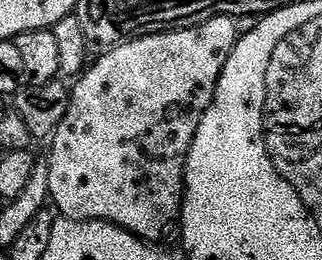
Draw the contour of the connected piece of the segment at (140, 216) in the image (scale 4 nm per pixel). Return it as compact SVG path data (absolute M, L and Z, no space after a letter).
M212 18L204 22L202 26L195 28L172 30L166 34L152 34L146 38L136 38L130 42L124 42L122 46L114 46L113 49L104 51L98 57L101 59L97 63L94 61L85 73L72 83L67 116L63 116L63 124L59 124L57 131L51 135L53 147L50 148L49 155L47 155L49 196L60 217L80 222L110 222L116 226L122 226L127 232L131 232L135 237L150 244L164 243L164 238L172 230L174 233L178 229L181 220L181 201L185 198L187 156L191 152L195 132L199 132L199 124L203 120L207 108L213 102L219 84L219 76L237 43L238 34L233 21L232 18Z

